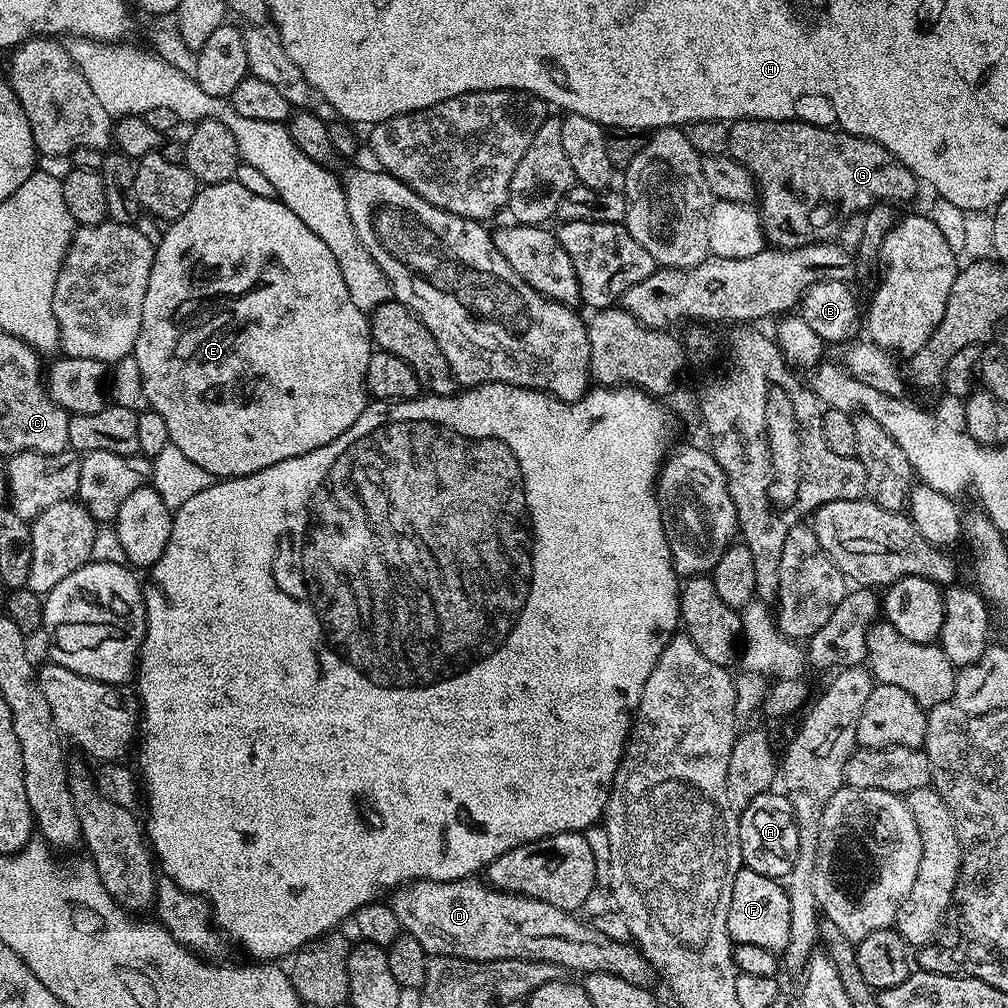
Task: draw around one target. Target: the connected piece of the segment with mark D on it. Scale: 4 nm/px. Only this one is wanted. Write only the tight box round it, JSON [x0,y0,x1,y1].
[390,878,650,985]

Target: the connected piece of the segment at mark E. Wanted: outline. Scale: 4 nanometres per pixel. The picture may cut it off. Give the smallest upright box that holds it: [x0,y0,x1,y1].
[134,178,374,478]

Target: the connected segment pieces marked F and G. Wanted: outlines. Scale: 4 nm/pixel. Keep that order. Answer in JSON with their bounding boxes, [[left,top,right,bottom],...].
[[728,867,790,953],[727,118,918,248]]

